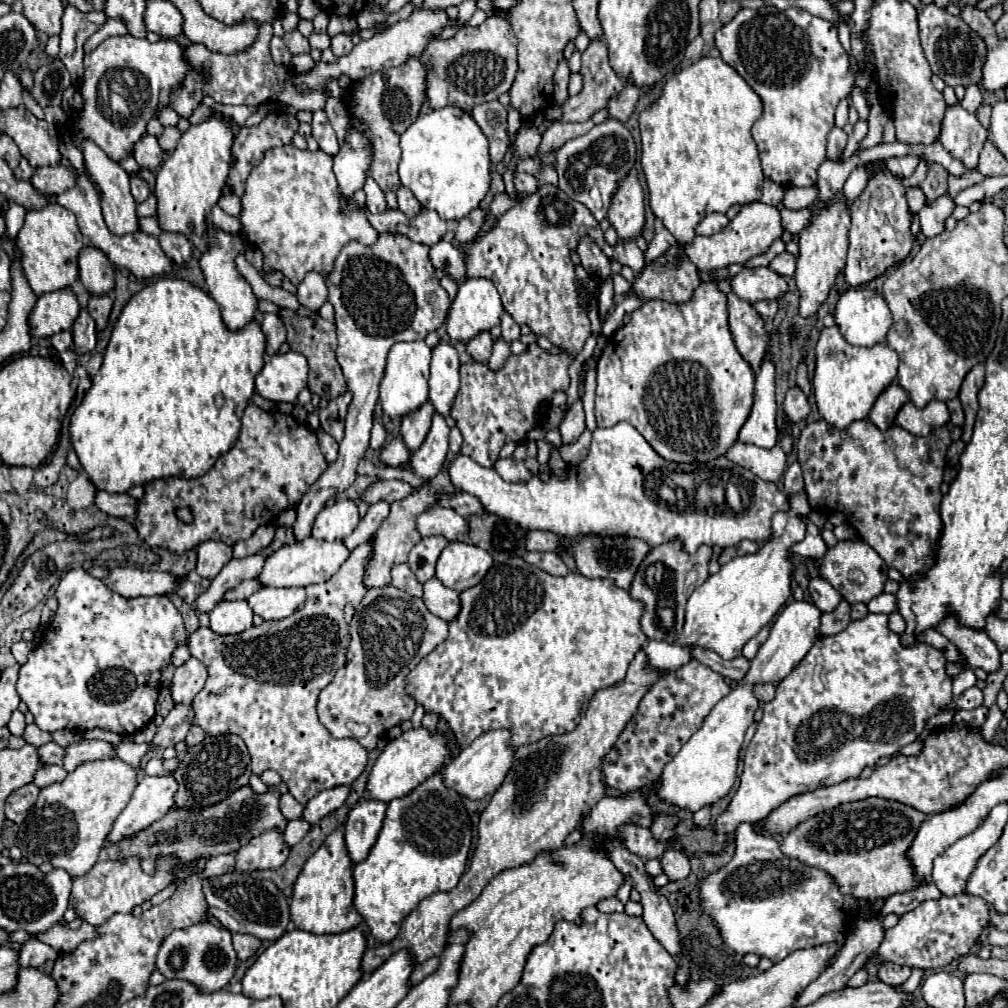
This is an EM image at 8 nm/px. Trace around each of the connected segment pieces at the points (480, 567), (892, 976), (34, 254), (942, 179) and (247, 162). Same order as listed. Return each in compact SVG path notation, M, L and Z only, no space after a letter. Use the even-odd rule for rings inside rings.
M451 542L439 556L437 562L437 578L457 592L477 586L487 570L493 566L493 558L489 552L465 544L465 542Z
M881 964L877 970L877 978L889 986L899 986L911 976L909 966L899 966L899 964Z
M47 204L41 210L31 210L25 216L25 224L17 234L17 248L21 250L23 258L23 274L31 286L31 290L41 296L45 292L53 292L53 290L61 290L71 286L77 276L79 276L79 268L77 268L77 256L81 252L81 248L85 246L81 230L77 228L77 220L73 216L73 212L65 210L59 204Z
M927 162L927 176L921 184L921 190L927 196L927 202L933 202L939 196L947 194L947 170L941 164Z
M273 112L273 114L265 116L263 122L261 122L259 126L255 126L255 128L241 126L241 130L239 130L239 134L235 136L235 142L233 142L233 156L237 158L237 162L235 162L235 166L231 168L229 180L227 180L229 186L233 188L233 194L235 194L235 196L239 196L239 198L243 196L243 192L245 192L245 180L247 180L249 172L263 160L263 154L265 154L269 148L291 144L293 136L297 134L297 128L299 128L297 118L291 116L291 114L287 114L287 112L279 112L279 114Z

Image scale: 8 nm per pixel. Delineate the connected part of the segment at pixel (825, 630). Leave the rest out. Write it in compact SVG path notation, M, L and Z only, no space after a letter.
M841 600L841 604L833 610L821 616L821 636L835 636L837 632L843 632L851 624L849 618L849 602Z

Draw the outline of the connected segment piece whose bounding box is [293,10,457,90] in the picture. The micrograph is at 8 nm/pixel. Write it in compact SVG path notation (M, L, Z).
M415 10L407 20L399 20L397 24L393 24L391 28L387 28L385 32L375 34L369 40L361 40L351 54L337 58L335 64L323 64L317 62L317 68L307 72L307 74L295 74L293 82L299 84L303 90L311 90L311 88L319 88L323 90L325 80L329 78L339 78L341 74L347 74L351 80L359 80L363 76L369 76L377 70L387 70L393 66L401 66L409 56L421 56L421 52L425 50L425 46L429 44L431 36L437 34L445 24L457 24L457 20L449 20L445 12L427 12L427 10Z

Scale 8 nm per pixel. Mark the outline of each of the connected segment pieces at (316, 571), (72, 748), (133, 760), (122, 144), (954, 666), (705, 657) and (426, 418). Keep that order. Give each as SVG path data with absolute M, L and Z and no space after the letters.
M309 536L301 542L283 546L277 552L273 552L263 566L263 572L257 576L257 582L261 586L309 586L315 582L325 582L339 570L339 566L347 558L349 558L349 550L343 546L341 540L325 542Z
M79 740L73 742L65 748L65 760L63 760L63 768L67 772L73 772L79 764L89 762L89 760L99 760L99 758L111 758L113 754L113 746L109 742L101 742L101 740Z
M121 742L121 744L117 744L117 746L115 746L115 754L117 754L121 760L125 760L127 764L131 764L131 766L139 766L141 756L143 756L145 752L149 752L149 750L163 752L163 748L157 748L157 746L153 746L151 742L143 742L143 744L135 744L135 742Z
M127 34L103 40L97 48L85 54L83 60L85 76L81 94L85 106L69 134L77 146L81 146L83 138L89 138L111 160L119 162L145 134L145 124L149 118L157 116L159 104L169 104L167 94L171 88L183 80L187 72L183 48L175 40L159 40L151 44L147 38L135 38Z
M959 652L959 662L947 662L947 676L949 676L949 678L959 676L959 674L965 670L965 666L967 666L967 660L965 660L965 656Z
M693 648L691 654L693 654L693 658L697 658L699 662L703 662L705 666L709 666L711 670L715 670L721 676L731 678L735 682L741 682L741 678L745 678L745 674L749 670L749 660L745 656L737 656L733 660L723 660L715 652L703 650L703 648Z
M427 400L421 408L409 412L409 414L403 418L401 436L403 436L403 440L405 440L405 444L407 444L409 450L415 452L415 450L423 444L423 440L425 440L429 428L431 428L431 418L433 418L433 414L435 414L435 408L433 408L433 404Z

